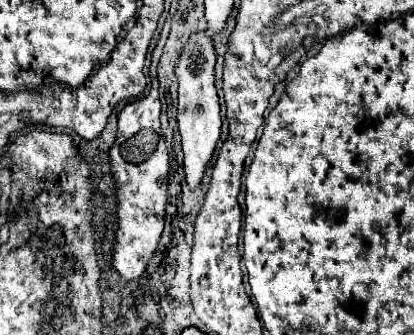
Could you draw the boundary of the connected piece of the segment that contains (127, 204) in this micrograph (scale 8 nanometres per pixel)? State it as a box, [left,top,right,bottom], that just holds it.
[110,95,170,281]

